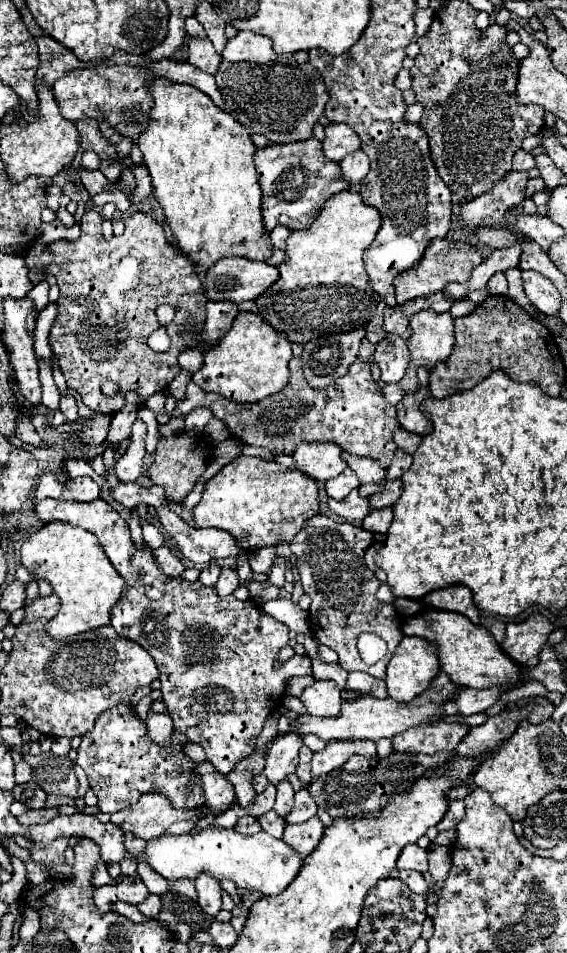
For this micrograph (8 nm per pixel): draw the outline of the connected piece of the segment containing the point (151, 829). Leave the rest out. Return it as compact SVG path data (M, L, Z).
M145 793L139 801L119 813L111 815L111 823L119 825L123 831L131 831L137 837L149 841L165 833L175 821L197 821L209 809L175 809L171 801L157 793Z

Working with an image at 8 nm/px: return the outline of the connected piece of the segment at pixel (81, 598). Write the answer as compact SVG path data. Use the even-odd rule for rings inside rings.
M51 521L25 539L21 545L21 565L25 565L37 581L49 581L61 601L59 613L45 625L45 631L53 639L65 639L107 625L111 607L119 601L125 587L125 581L109 563L97 537L61 521Z

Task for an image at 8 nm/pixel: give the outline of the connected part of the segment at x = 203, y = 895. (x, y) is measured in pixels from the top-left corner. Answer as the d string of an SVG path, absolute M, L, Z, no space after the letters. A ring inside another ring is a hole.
M199 873L199 877L195 877L195 887L197 887L197 903L207 915L215 917L221 909L219 881L215 881L215 877L207 877L207 873Z

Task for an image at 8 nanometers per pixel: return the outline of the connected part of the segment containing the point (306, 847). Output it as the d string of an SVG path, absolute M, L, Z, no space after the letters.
M315 815L315 817L311 817L309 821L305 821L301 825L287 825L283 841L289 843L291 847L295 847L303 857L307 857L319 845L319 841L323 837L323 829L325 829L323 823Z

